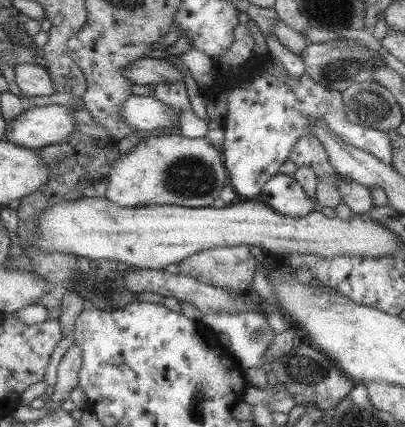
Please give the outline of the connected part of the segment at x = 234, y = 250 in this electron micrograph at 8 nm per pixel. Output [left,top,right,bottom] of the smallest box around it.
[178,244,256,292]

